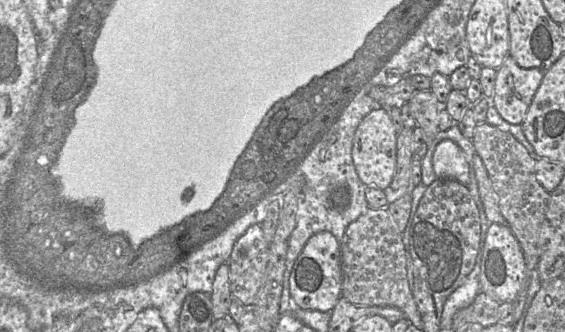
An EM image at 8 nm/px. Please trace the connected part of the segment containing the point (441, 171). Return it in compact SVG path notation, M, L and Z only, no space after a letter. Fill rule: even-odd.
M444 139L437 144L432 156L437 178L455 179L464 185L470 180L470 165L462 149L452 140Z

